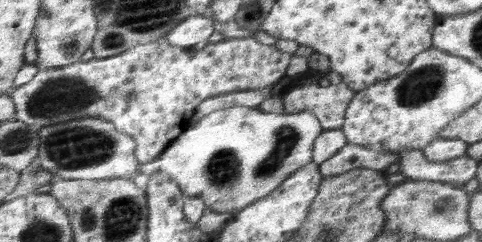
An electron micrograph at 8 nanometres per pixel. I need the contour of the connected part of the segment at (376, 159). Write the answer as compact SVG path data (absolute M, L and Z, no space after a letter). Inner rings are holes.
M347 144L331 159L320 164L320 173L323 174L323 178L334 178L359 167L383 171L397 162L399 156L395 152L377 151L363 145Z

